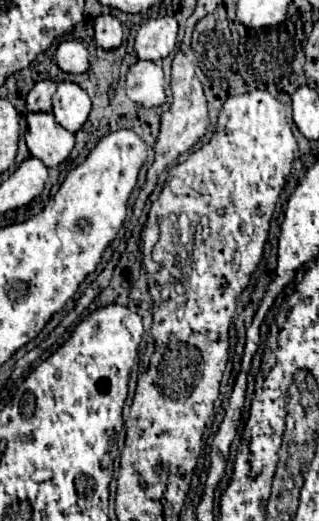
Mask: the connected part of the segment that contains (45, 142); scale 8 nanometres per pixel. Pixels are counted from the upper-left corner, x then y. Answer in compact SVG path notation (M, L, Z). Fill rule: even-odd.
M28 112L26 144L34 158L40 158L48 168L64 162L74 148L74 134L56 124L52 112Z

